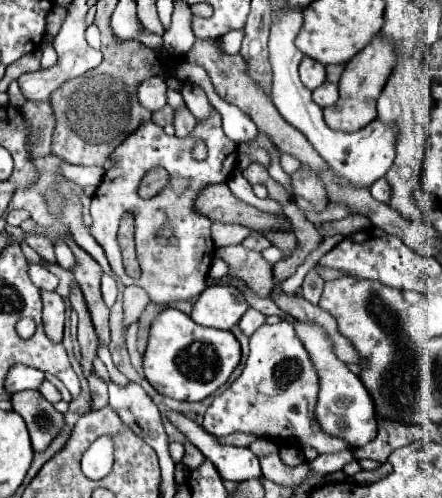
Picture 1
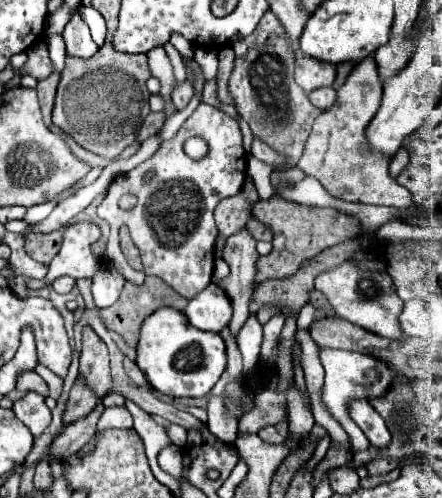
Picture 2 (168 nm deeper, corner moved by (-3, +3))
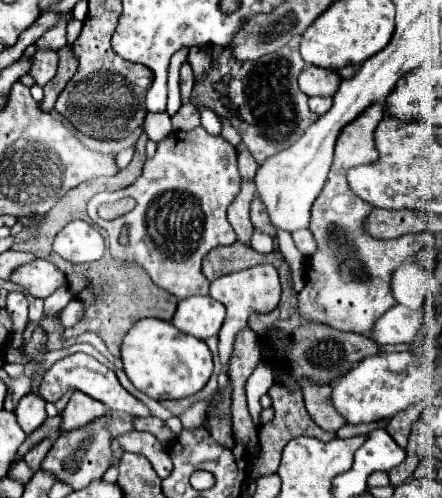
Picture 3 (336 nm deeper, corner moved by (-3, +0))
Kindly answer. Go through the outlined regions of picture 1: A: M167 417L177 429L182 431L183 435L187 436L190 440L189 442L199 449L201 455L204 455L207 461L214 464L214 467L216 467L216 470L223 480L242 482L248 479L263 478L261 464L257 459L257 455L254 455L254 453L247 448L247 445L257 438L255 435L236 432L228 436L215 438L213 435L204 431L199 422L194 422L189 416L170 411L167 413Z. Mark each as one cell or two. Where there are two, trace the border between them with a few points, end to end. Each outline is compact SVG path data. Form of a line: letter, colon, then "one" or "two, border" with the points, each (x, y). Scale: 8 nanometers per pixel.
A: two, border (217, 438), (220, 443), (243, 445), (246, 447)

